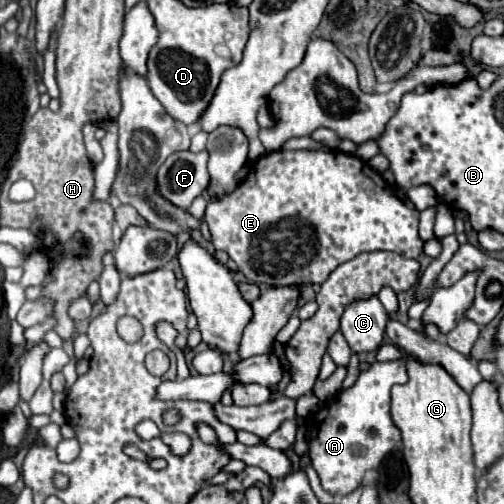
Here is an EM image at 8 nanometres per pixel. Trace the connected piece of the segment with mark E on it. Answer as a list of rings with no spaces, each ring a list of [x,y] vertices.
[[[277,150],[277,152],[269,152],[263,154],[249,170],[247,178],[237,186],[237,190],[221,200],[209,200],[209,206],[205,210],[205,222],[209,224],[211,236],[213,236],[213,246],[215,250],[225,250],[231,260],[237,264],[239,272],[243,272],[247,276],[247,280],[251,284],[265,284],[271,288],[277,286],[299,286],[299,284],[321,284],[327,280],[327,276],[343,262],[355,258],[361,252],[375,252],[375,250],[389,250],[389,252],[397,252],[405,258],[417,258],[419,254],[423,254],[423,240],[417,234],[417,226],[419,226],[419,212],[415,208],[405,206],[397,194],[393,192],[393,188],[383,182],[381,174],[377,170],[373,170],[367,162],[363,162],[361,158],[353,156],[353,154],[345,154],[345,152],[335,152],[335,150]]]

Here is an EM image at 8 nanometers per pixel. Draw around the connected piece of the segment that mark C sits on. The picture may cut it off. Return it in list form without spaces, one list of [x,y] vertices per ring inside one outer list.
[[[371,296],[353,300],[345,308],[339,330],[343,332],[353,352],[373,352],[381,346],[387,320],[387,310],[377,296]]]

